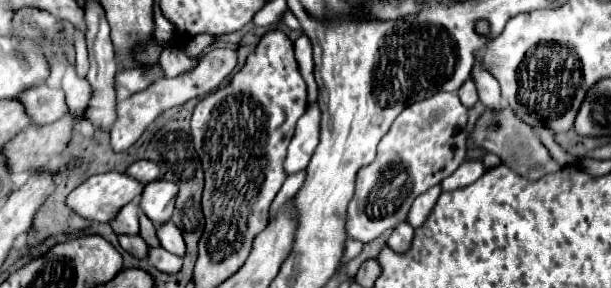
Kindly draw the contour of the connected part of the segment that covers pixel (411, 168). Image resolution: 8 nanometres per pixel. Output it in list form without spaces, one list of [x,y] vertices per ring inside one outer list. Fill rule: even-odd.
[[[435,93],[401,111],[391,129],[377,145],[375,161],[357,173],[355,195],[347,207],[345,231],[349,239],[369,243],[383,231],[407,219],[417,195],[449,177],[463,161],[467,151],[467,109],[457,93]]]

